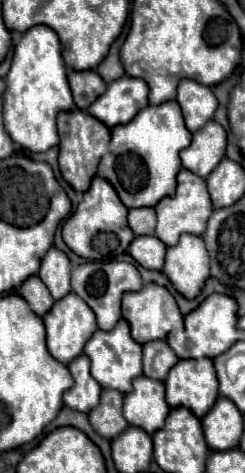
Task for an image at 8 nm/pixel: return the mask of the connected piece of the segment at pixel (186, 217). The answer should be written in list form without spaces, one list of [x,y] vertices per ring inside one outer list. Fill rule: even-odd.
[[[181,169],[177,175],[177,193],[173,197],[165,197],[157,203],[157,231],[155,235],[169,247],[177,245],[181,233],[193,233],[193,235],[203,235],[205,233],[205,221],[213,213],[213,203],[209,201],[207,185],[201,177],[195,173],[189,173],[187,169]]]

